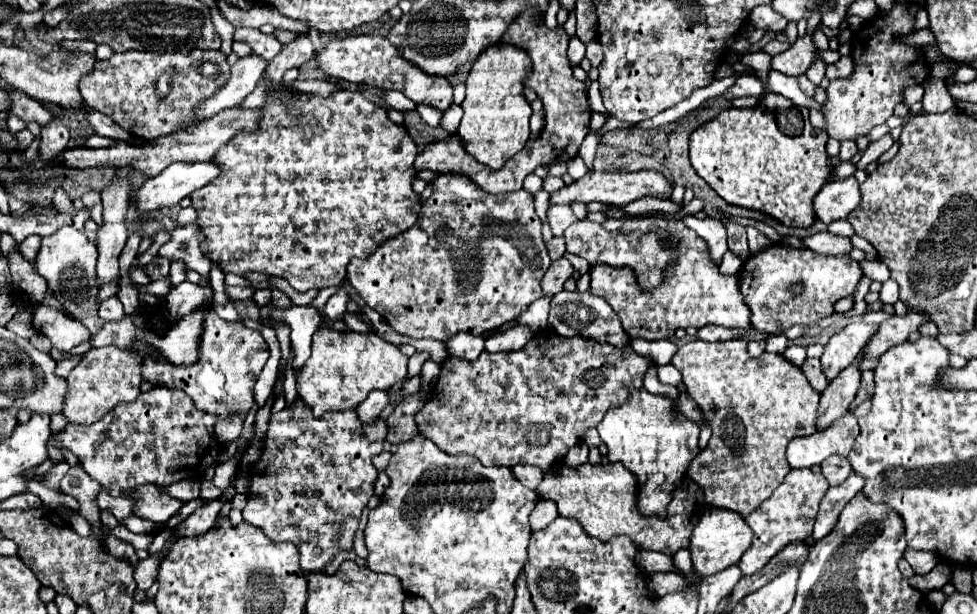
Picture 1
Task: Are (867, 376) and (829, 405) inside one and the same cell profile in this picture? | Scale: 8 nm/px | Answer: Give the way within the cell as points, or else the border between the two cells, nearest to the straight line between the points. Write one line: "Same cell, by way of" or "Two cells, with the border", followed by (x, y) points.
Two cells, with the border (850, 411), (849, 408), (851, 407), (852, 401), (855, 399), (856, 393), (859, 389), (861, 373)

